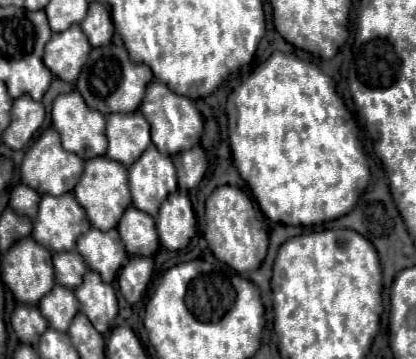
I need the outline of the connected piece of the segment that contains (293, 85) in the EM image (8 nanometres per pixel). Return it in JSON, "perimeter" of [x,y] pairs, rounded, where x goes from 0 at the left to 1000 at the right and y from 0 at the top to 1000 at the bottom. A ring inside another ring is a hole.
{"perimeter":[[[659,142],[548,265],[543,326],[563,460],[606,526],[603,540],[630,593],[659,621],[740,632],[813,610],[856,571],[889,504],[882,435],[863,390],[856,337],[808,259],[803,226],[750,170]]]}

